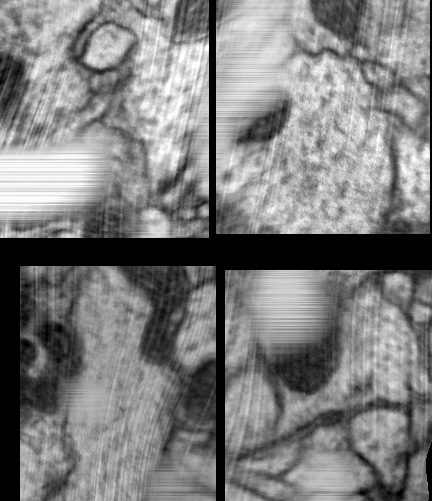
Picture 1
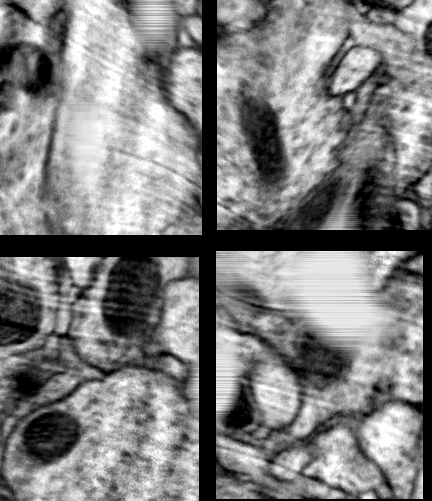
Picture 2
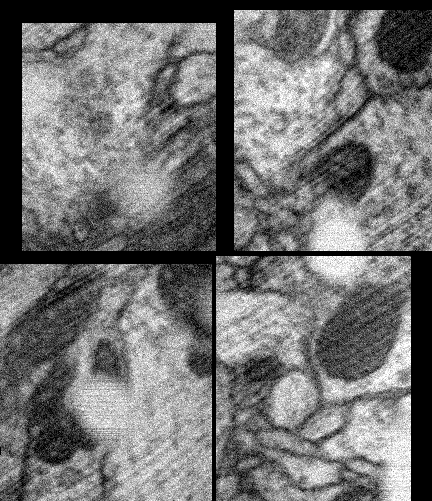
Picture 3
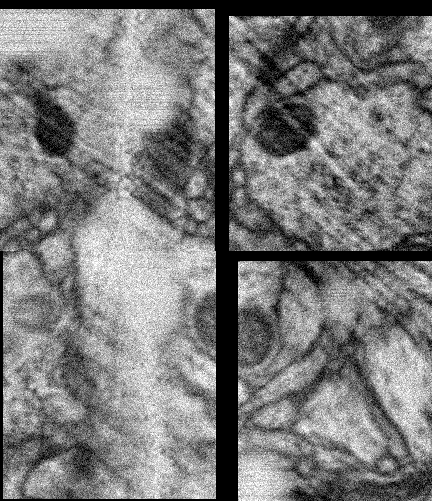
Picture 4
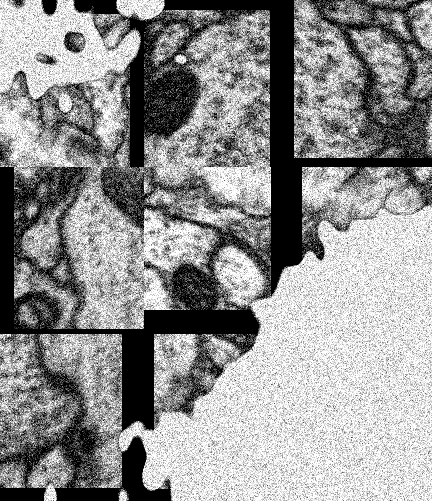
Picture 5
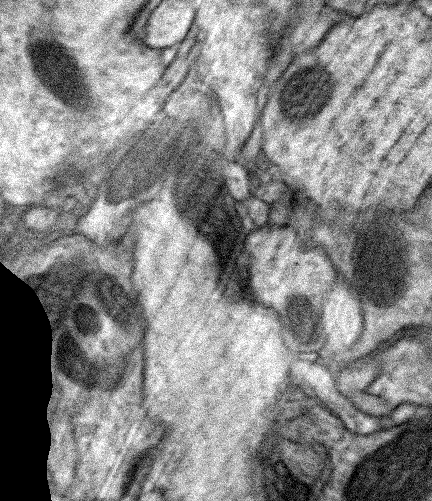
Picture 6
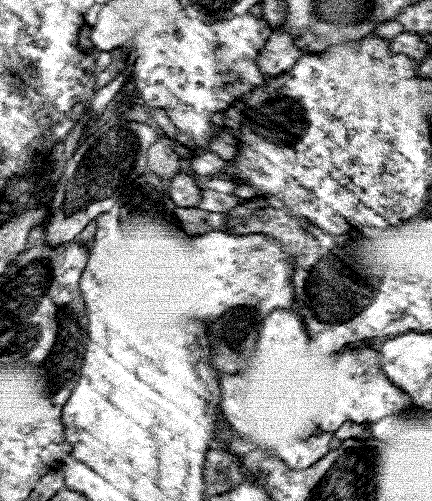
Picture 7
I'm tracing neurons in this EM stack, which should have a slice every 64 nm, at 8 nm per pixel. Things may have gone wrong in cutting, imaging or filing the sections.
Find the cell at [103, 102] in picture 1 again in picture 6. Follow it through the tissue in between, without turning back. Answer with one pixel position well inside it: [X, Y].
[176, 74]

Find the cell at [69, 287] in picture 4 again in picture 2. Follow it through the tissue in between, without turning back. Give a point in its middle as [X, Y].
[58, 25]

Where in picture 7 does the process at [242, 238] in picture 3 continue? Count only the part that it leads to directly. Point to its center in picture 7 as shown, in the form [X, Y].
[163, 162]

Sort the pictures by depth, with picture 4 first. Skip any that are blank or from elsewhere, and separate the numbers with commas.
4, 5, 2, 6, 1, 7, 3

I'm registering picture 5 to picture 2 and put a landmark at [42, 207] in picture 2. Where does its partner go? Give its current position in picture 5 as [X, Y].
[41, 407]

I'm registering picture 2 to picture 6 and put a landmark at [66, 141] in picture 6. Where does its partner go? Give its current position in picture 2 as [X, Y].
[249, 200]

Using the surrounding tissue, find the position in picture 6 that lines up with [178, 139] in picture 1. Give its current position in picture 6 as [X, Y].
[246, 96]

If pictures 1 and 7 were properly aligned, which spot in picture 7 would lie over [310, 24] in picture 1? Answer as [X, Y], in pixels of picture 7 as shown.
[312, 27]

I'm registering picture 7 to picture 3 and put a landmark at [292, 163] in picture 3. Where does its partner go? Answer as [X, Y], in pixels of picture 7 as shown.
[213, 115]

